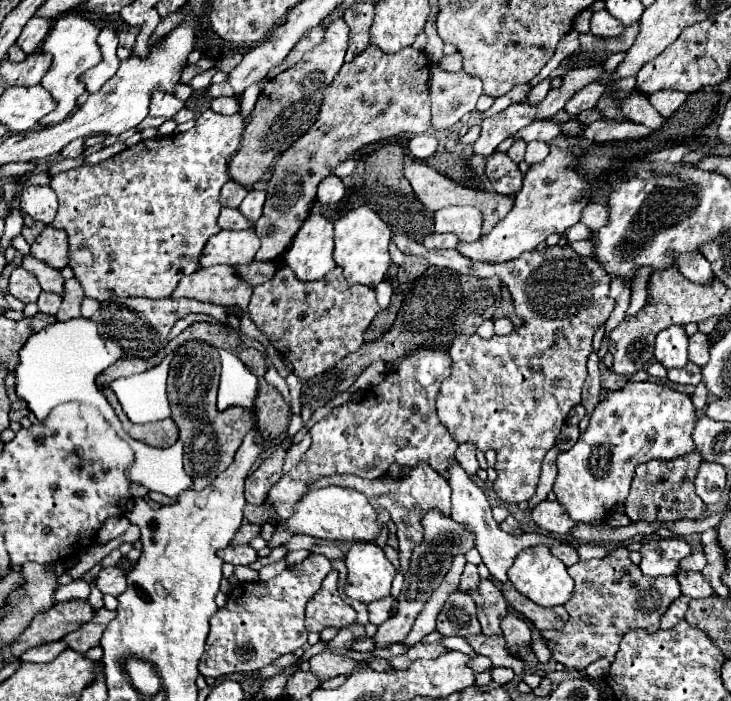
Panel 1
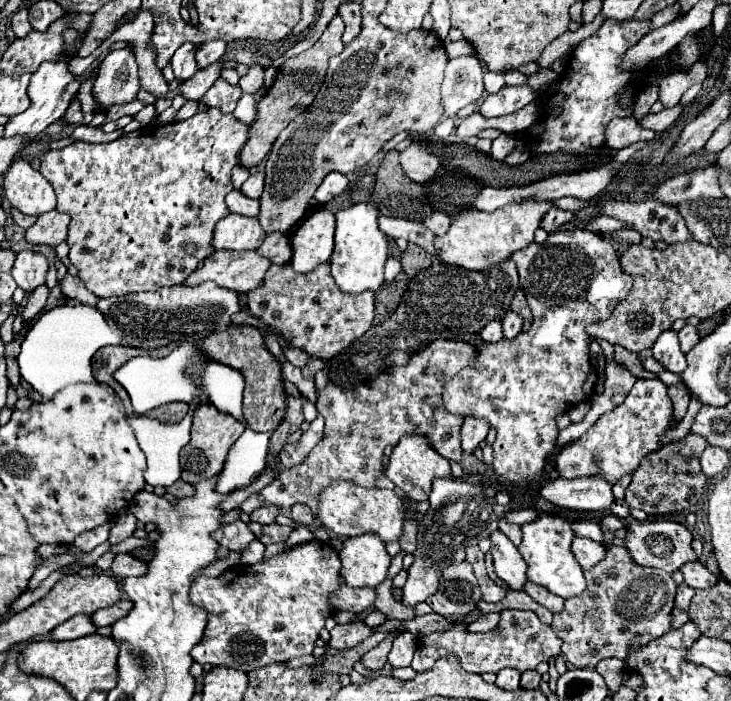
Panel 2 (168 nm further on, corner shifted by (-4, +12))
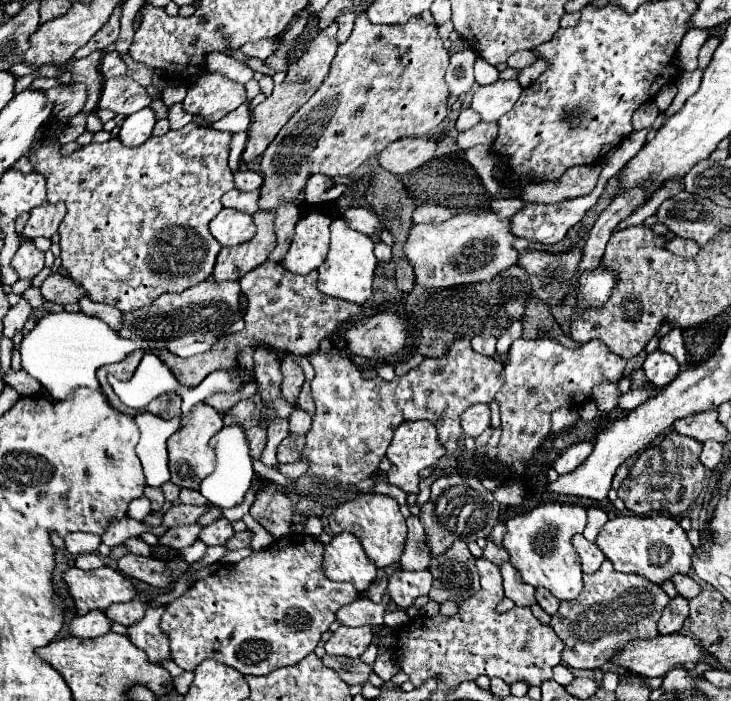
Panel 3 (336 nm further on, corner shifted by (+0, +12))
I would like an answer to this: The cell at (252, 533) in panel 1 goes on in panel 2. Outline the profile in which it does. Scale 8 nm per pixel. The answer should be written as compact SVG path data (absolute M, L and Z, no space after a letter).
M264 506L264 508L258 508L250 514L250 522L260 522L260 524L272 524L278 516L278 508L272 508L272 506Z

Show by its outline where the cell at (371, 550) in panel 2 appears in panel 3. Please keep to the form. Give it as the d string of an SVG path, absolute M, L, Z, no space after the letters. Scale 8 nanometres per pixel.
M350 532L336 534L328 544L324 544L322 570L326 578L334 582L354 584L358 592L364 592L378 576L378 568L368 560L360 542Z

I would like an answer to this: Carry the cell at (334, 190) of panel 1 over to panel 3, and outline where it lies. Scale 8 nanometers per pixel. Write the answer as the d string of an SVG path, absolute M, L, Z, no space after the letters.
M314 174L306 182L304 196L306 196L306 202L310 202L310 204L322 204L322 202L332 202L332 200L340 198L344 190L346 190L344 184L338 184L324 174Z

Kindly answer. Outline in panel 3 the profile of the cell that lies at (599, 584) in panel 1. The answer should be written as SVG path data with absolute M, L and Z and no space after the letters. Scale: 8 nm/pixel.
M604 560L598 572L584 574L584 590L580 596L562 602L550 620L552 630L564 642L562 660L568 668L596 670L606 664L608 656L616 654L626 640L658 636L656 624L668 600L670 598L660 586L640 580L640 576L620 574Z

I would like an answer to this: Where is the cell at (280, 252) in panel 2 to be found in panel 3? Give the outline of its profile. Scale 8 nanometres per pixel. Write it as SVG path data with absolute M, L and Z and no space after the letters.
M286 204L282 208L276 210L276 222L274 222L274 230L276 230L276 238L278 244L274 248L274 252L268 256L268 260L272 262L280 262L290 240L294 234L294 226L300 220L300 208L296 204Z

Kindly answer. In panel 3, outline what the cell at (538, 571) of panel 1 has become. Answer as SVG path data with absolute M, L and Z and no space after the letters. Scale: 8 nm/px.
M560 502L542 504L528 514L508 518L504 526L506 534L502 544L508 550L510 564L520 572L526 584L534 588L548 588L558 600L572 600L582 592L582 566L570 540L574 534L582 534L586 528L584 506Z

